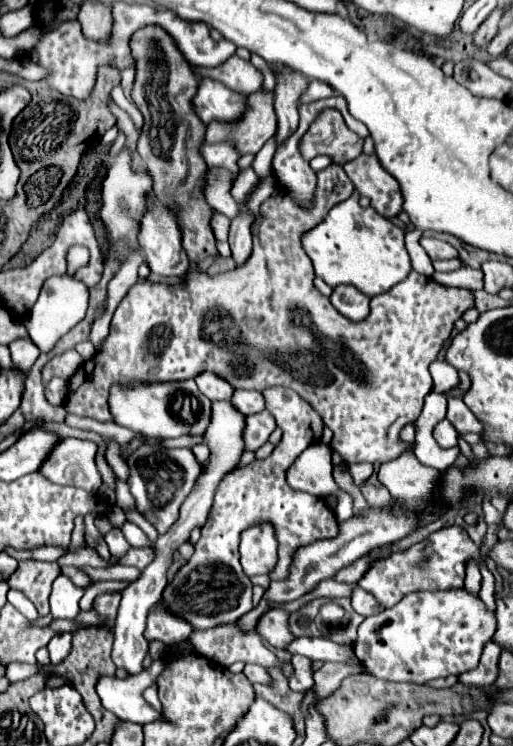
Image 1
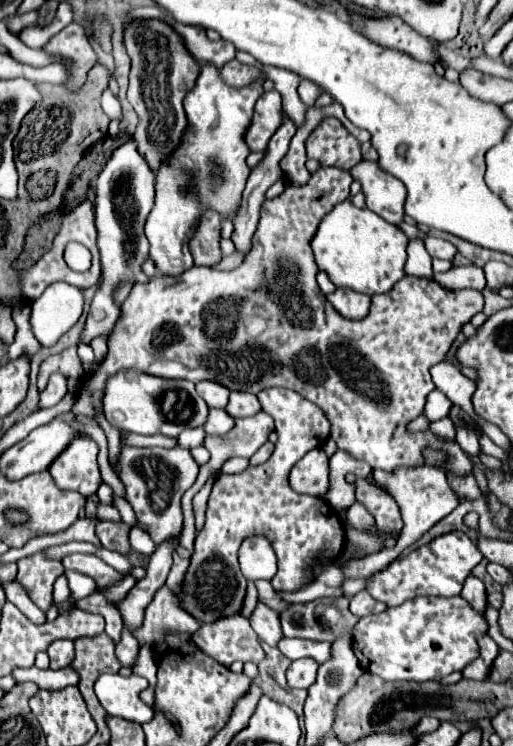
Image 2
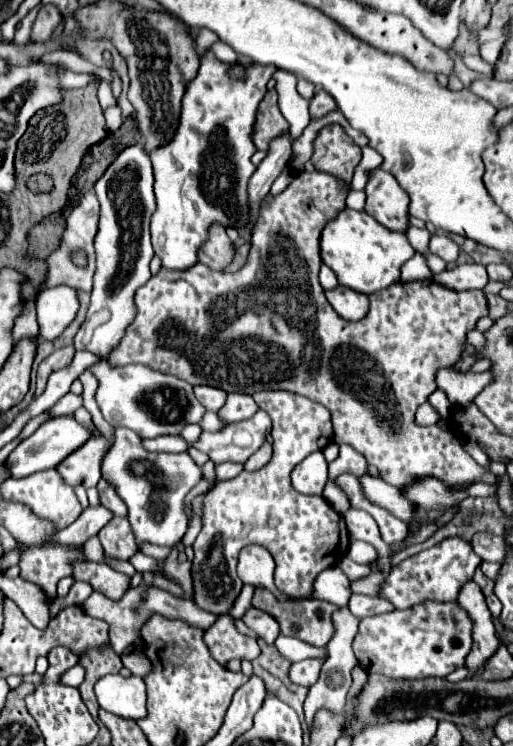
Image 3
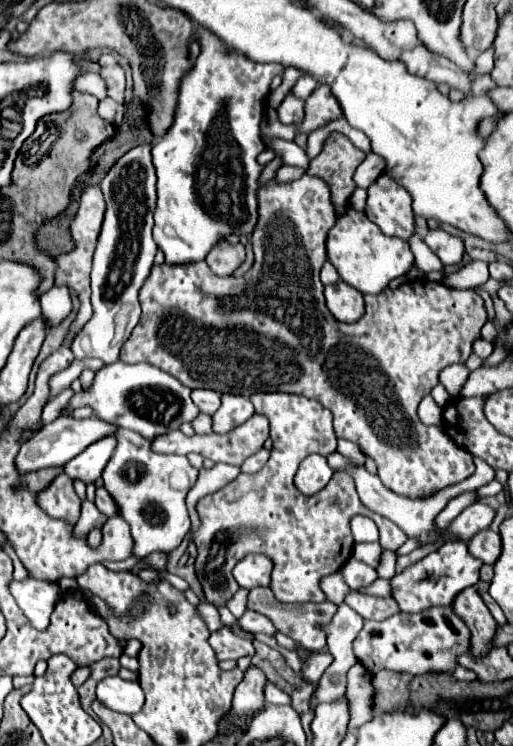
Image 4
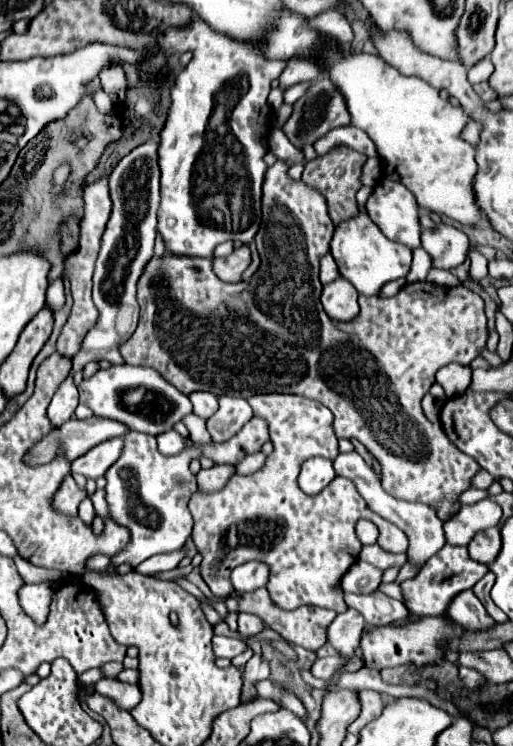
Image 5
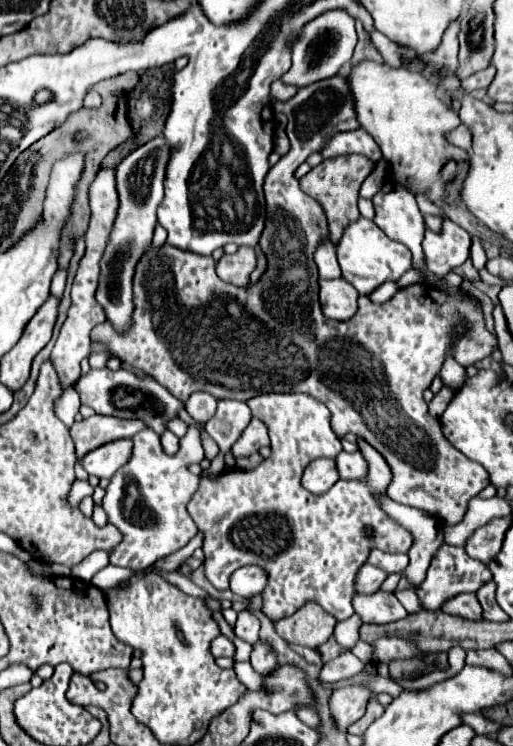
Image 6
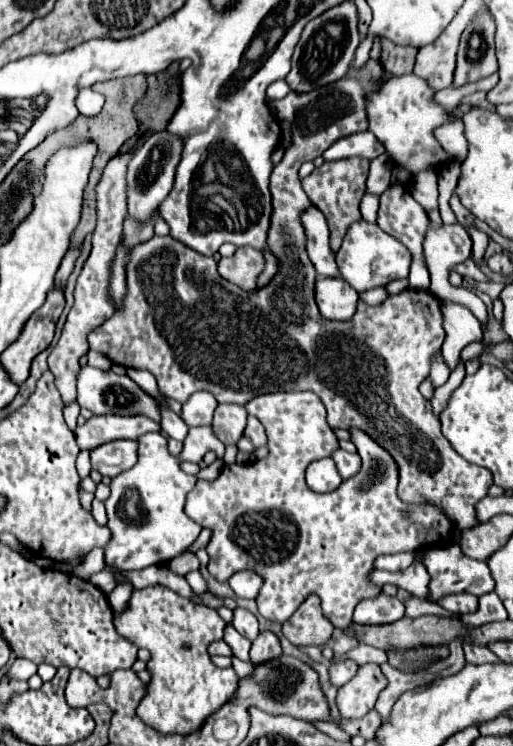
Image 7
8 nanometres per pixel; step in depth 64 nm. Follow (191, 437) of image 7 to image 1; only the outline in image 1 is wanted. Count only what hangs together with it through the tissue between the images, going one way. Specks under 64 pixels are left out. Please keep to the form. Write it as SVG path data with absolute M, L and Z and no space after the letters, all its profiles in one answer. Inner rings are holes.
M142 444L128 460L130 466L130 478L128 486L132 496L136 498L138 512L156 526L160 534L164 534L176 520L178 520L178 508L190 494L198 474L200 474L200 462L192 454L190 448L162 448L156 444Z

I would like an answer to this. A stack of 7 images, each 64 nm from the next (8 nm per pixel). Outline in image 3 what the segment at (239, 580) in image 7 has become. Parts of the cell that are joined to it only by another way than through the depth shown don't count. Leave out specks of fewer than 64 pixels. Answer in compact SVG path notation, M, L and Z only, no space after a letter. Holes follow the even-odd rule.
M250 544L242 548L238 558L238 576L244 584L264 586L280 601L286 601L286 595L278 591L274 584L274 558L260 544Z

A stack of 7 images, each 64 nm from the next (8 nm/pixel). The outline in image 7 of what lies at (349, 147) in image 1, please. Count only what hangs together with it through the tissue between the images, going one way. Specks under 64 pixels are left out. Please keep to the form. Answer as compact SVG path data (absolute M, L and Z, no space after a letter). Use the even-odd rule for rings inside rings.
M342 158L334 162L324 162L320 168L314 168L310 176L302 180L302 188L308 194L308 198L314 202L314 206L326 216L328 228L330 228L330 246L336 252L342 244L342 238L352 222L360 220L360 198L366 190L366 176L368 176L368 160L362 158Z

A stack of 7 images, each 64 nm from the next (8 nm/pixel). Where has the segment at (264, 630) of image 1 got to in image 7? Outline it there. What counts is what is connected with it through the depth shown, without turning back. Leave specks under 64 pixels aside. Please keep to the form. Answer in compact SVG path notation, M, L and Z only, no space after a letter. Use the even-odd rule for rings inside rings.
M236 608L234 610L234 628L248 640L256 640L258 636L258 620L254 614L250 614L246 608Z

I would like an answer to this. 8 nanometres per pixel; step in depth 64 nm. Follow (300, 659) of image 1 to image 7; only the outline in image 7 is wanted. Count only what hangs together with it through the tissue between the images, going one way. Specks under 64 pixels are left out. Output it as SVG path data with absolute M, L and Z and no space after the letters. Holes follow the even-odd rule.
M350 658L340 660L340 662L332 662L328 674L330 674L330 682L334 686L344 686L346 682L350 682L358 672L358 664Z

